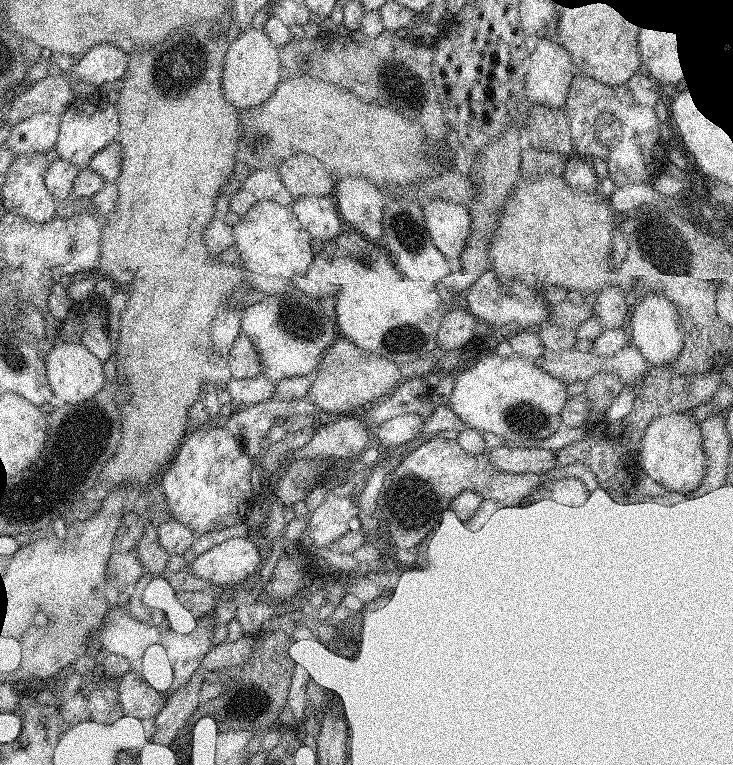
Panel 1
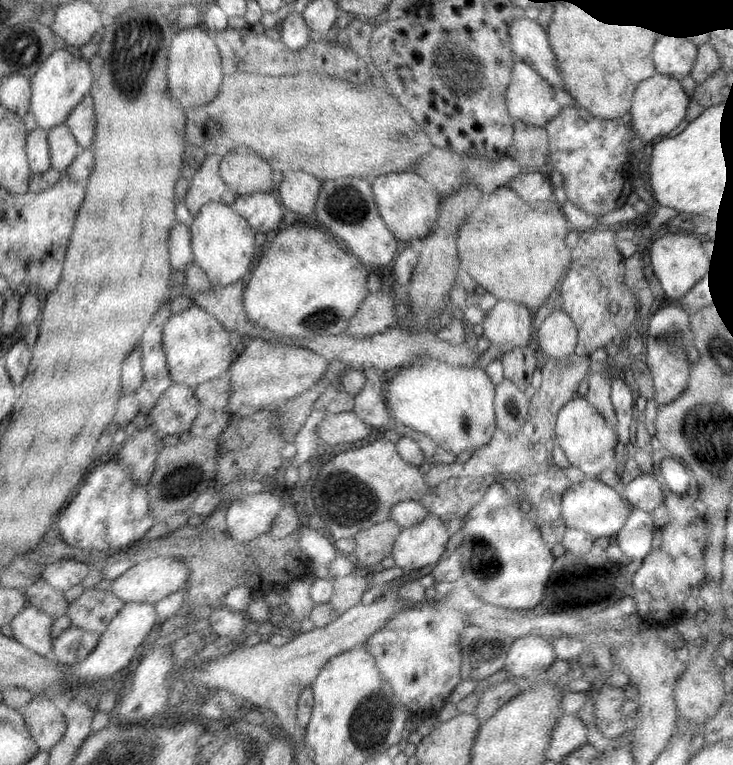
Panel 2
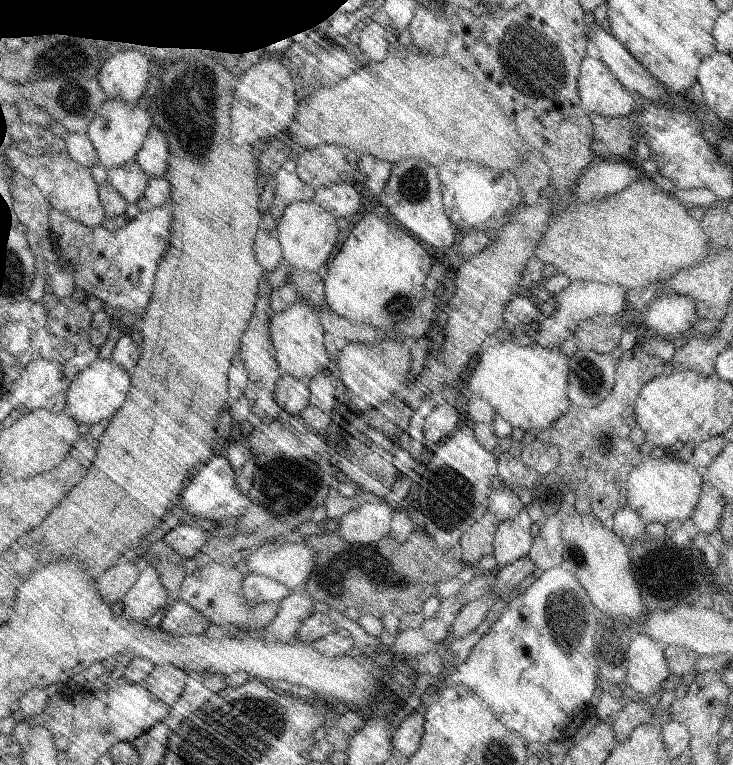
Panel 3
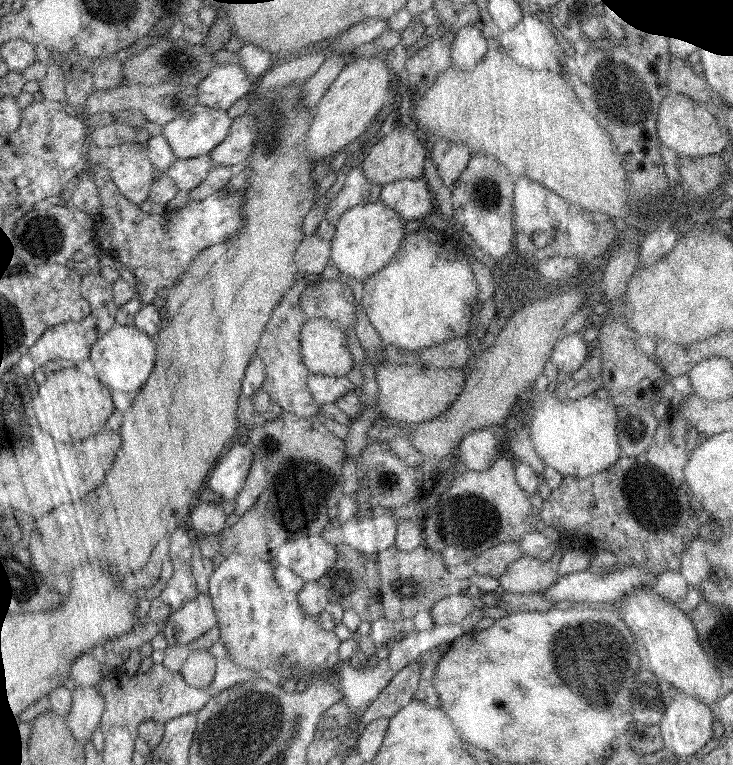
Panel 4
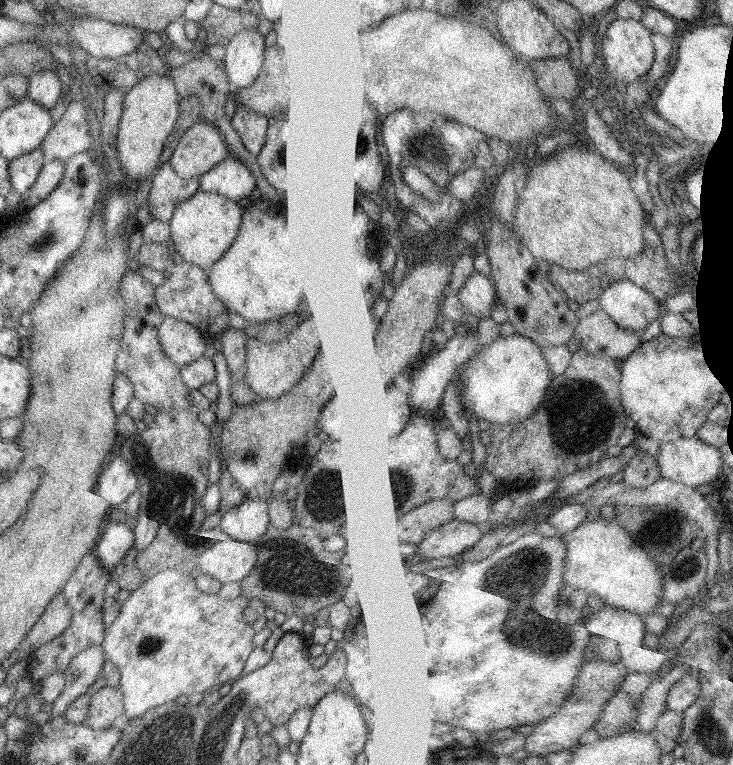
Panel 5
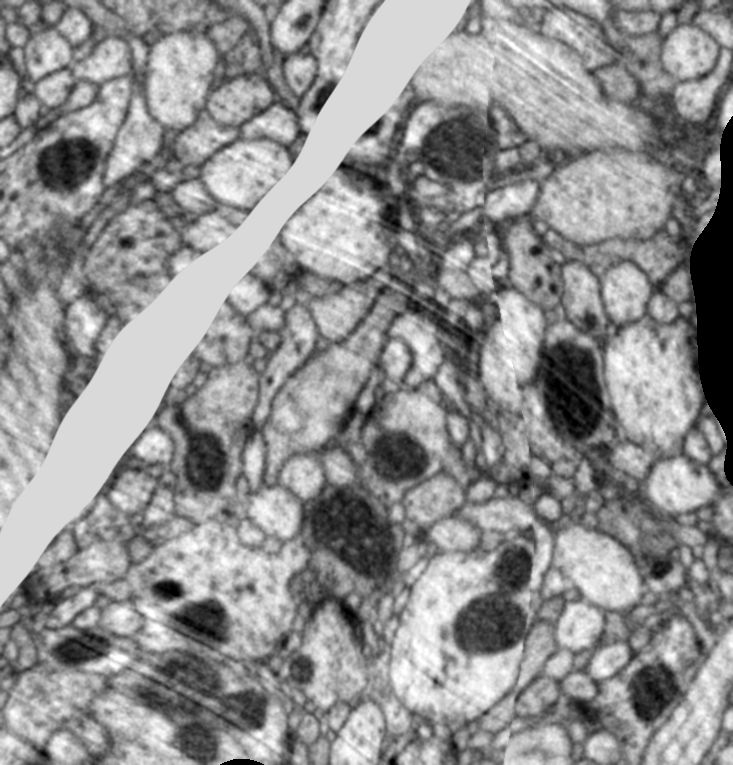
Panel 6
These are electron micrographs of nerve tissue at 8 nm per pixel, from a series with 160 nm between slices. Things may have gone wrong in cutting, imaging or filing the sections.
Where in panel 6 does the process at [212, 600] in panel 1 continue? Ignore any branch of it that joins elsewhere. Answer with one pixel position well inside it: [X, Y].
[59, 618]

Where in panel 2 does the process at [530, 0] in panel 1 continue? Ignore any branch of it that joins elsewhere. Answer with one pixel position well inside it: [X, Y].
[529, 39]

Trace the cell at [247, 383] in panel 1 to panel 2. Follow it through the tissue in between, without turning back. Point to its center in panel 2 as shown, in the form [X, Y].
[174, 410]

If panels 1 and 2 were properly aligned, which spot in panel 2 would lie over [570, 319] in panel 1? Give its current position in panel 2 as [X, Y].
[485, 312]

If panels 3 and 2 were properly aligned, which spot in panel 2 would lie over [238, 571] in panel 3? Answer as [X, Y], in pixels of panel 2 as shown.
[125, 593]

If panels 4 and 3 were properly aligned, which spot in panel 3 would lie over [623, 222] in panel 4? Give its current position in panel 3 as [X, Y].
[556, 183]

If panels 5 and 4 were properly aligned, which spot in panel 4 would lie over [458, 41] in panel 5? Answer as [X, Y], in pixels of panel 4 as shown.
[609, 132]

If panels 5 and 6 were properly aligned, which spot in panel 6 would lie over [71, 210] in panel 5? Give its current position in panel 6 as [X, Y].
[87, 134]

